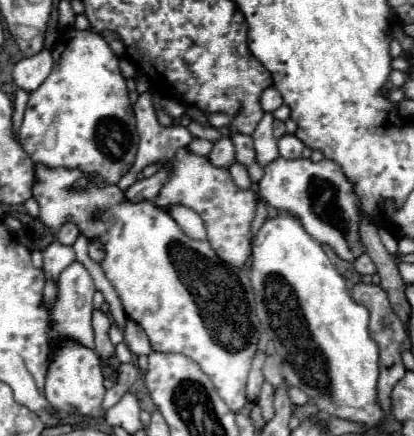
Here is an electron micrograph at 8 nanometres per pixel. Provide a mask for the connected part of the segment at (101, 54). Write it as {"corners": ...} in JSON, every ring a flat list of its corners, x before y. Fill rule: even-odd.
{"corners":[[65,30,55,52,57,60,53,60,51,74,31,92,19,140,35,164,77,166,117,184,131,170,139,142,119,58,107,40,91,30]]}

